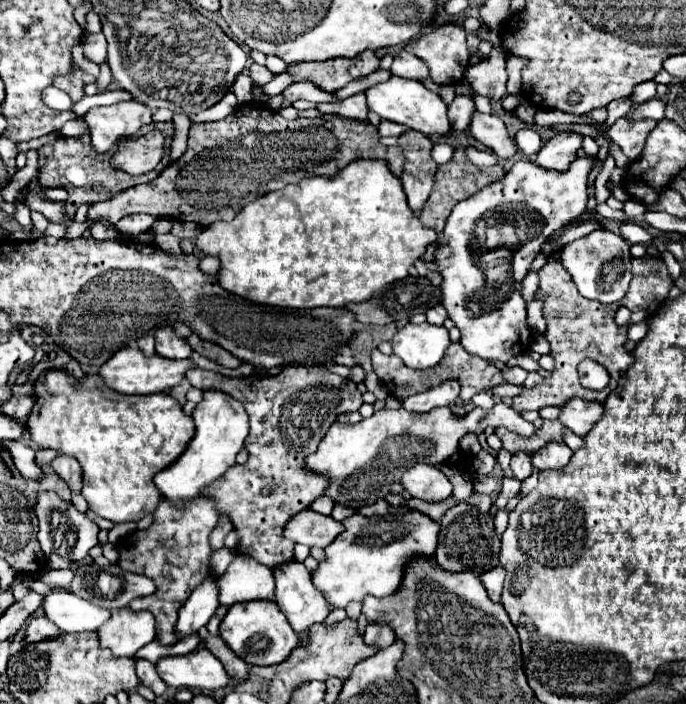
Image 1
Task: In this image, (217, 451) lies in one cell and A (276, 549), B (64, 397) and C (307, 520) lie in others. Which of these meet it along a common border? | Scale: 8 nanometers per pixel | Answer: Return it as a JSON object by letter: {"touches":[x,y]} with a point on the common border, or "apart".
{"A":{"touches":[241,403]},"B":{"touches":[175,460]},"C":"apart"}

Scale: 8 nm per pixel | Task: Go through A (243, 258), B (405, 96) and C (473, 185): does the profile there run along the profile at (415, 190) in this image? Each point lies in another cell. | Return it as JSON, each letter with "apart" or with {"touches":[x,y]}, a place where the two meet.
{"A":{"touches":[407,200]},"B":{"touches":[418,131]},"C":{"touches":[430,191]}}

